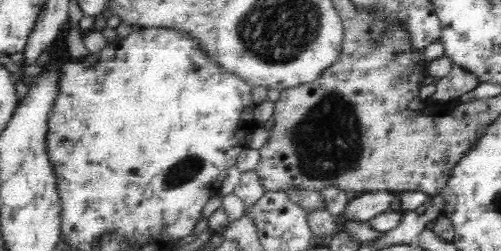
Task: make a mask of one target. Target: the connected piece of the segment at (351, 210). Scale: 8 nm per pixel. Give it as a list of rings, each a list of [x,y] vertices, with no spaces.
[[[375,191],[365,192],[362,197],[355,198],[346,205],[342,217],[351,219],[355,224],[360,221],[369,221],[376,215],[389,210],[389,205],[399,199],[403,191]]]

